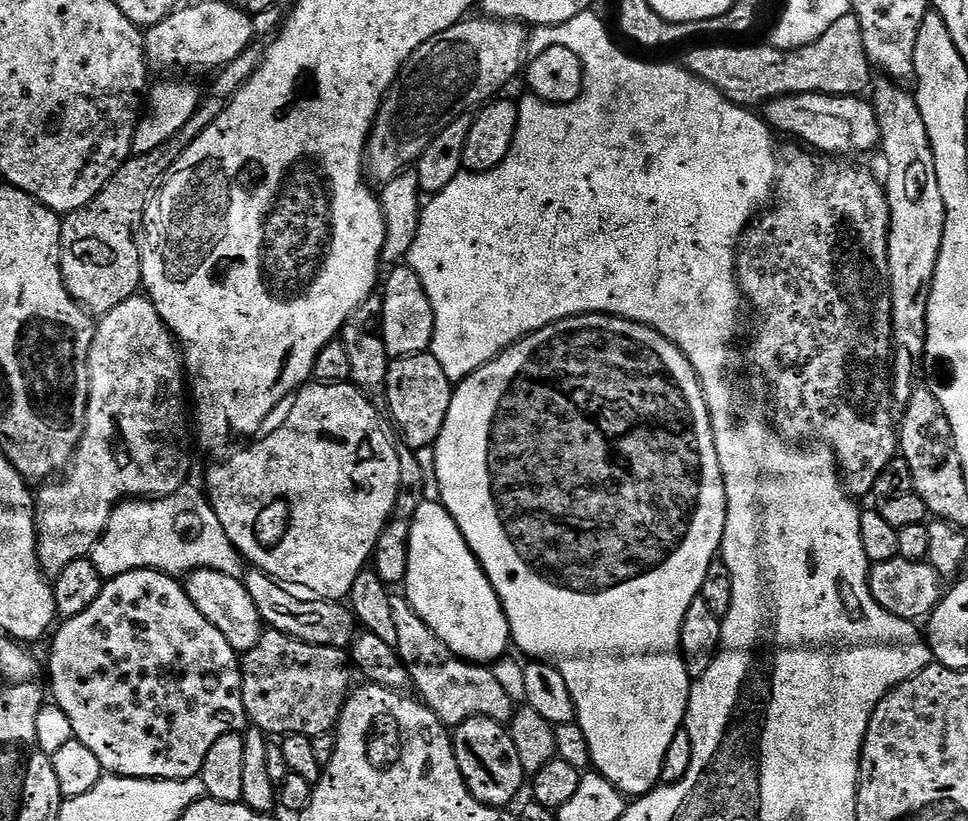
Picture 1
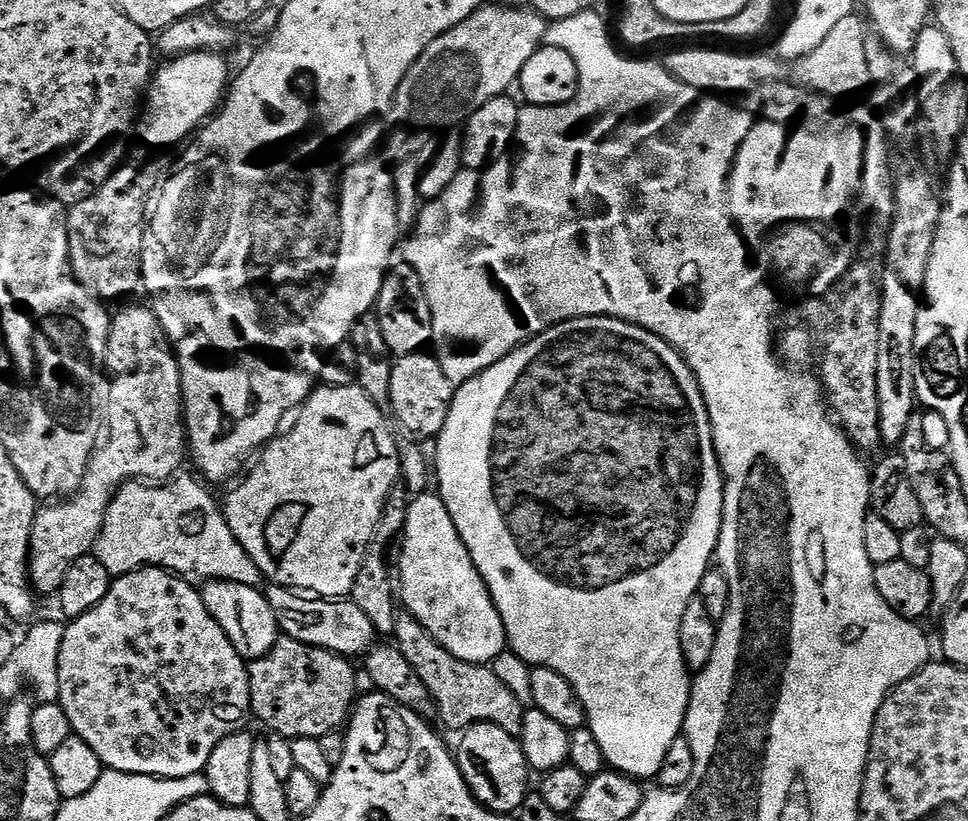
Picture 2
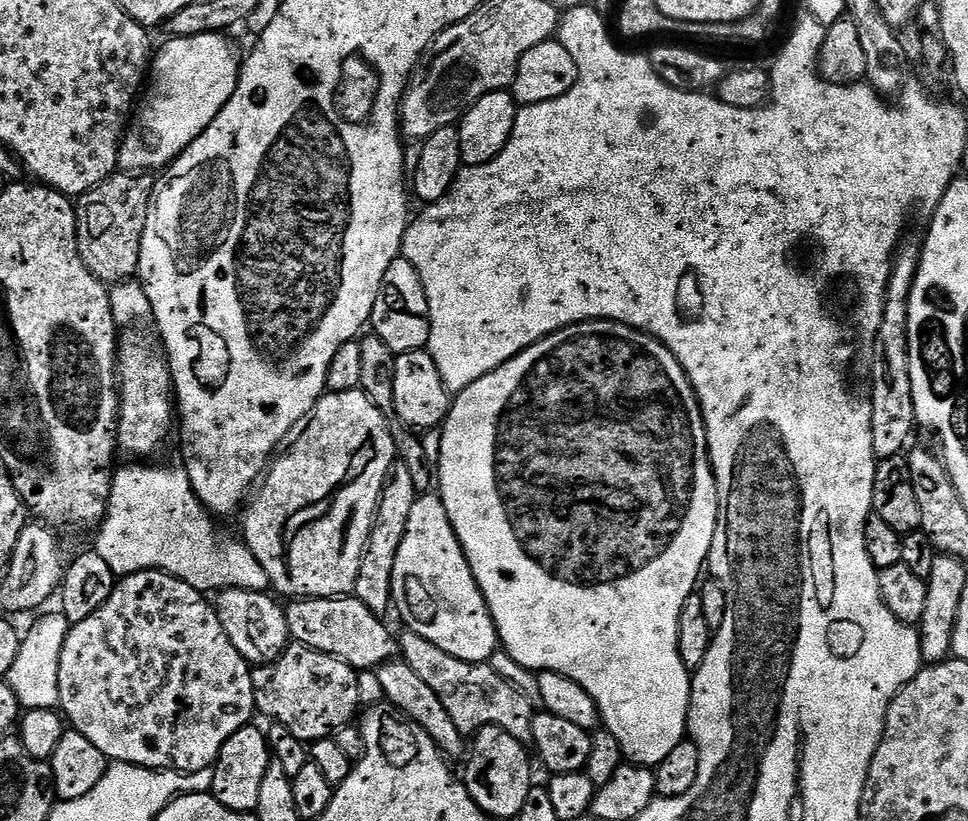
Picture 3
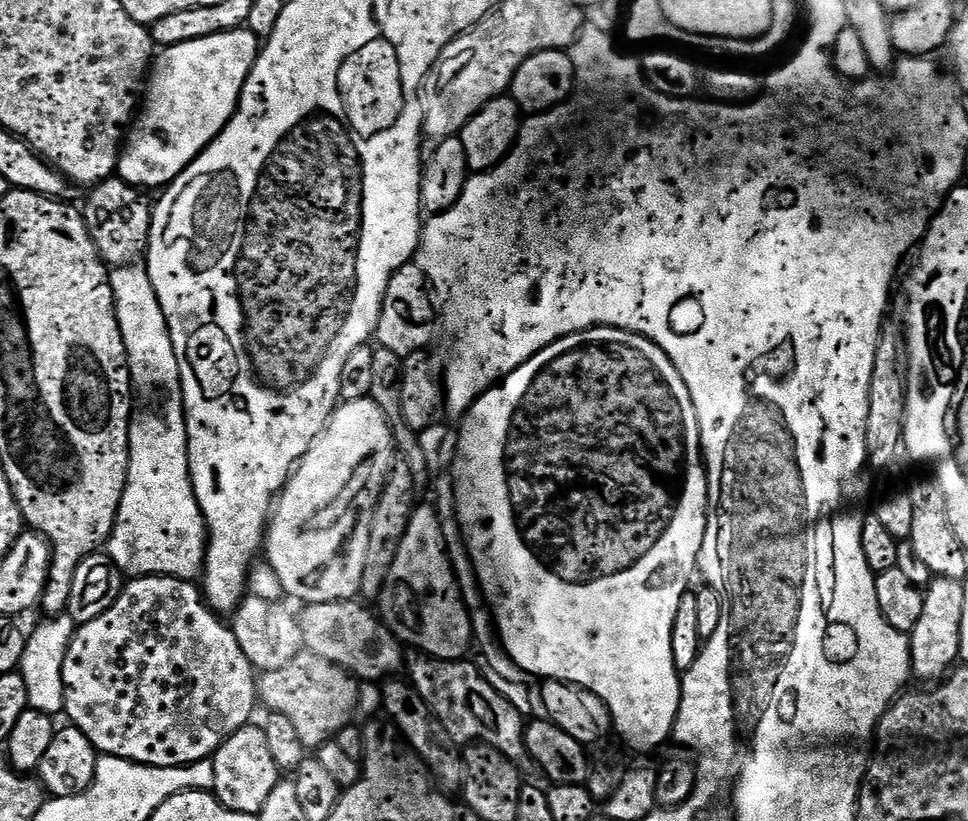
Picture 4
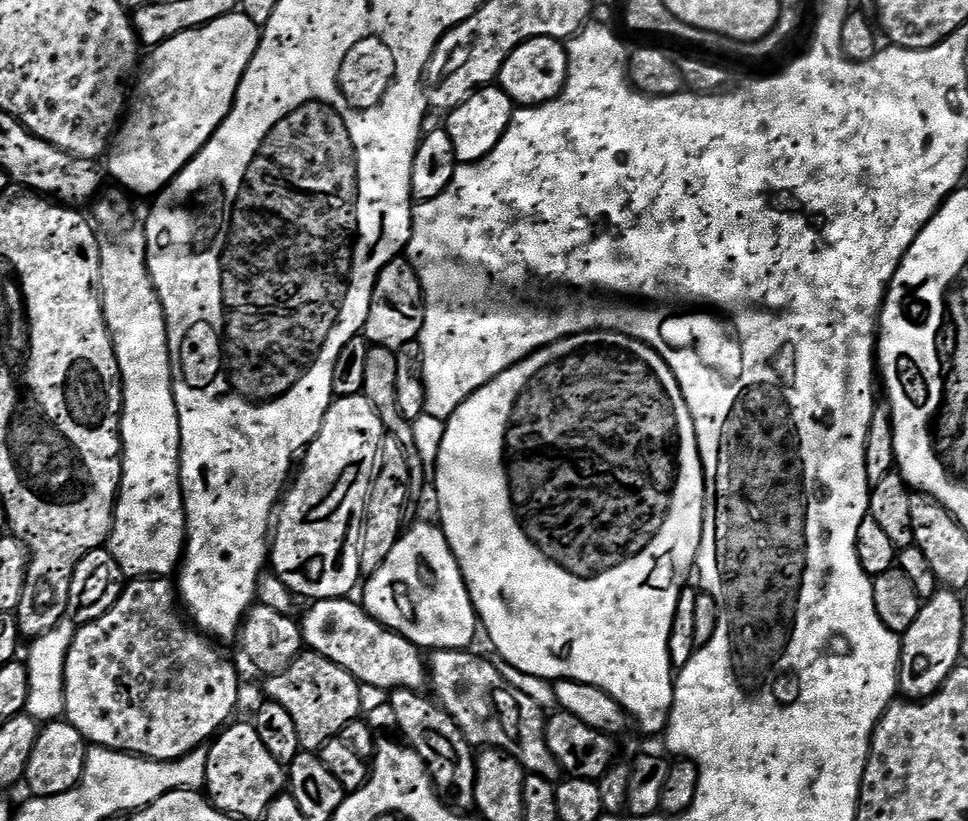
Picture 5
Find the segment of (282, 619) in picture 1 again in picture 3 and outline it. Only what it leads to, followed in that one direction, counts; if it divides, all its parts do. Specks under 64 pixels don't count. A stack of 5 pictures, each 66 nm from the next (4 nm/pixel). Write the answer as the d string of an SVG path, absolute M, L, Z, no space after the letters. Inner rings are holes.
M349 594L339 598L296 598L287 605L288 634L295 643L305 644L319 652L330 654L342 662L346 662L357 670L375 670L387 660L393 659L398 652L398 640L390 629L384 625L385 621L375 616L362 602L356 599L355 595Z

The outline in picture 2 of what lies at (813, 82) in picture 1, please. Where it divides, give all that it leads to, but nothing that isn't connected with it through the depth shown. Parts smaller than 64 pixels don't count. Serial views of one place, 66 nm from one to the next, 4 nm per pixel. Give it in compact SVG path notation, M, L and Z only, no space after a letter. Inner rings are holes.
M853 14L830 26L830 34L810 50L810 54L796 57L791 65L791 79L800 87L819 92L829 98L836 96L852 96L869 87L872 83L870 70L866 63L866 42L870 39L869 29L865 21ZM865 28L865 29L864 29ZM680 46L677 52L672 52L668 57L662 60L663 66L668 73L674 78L678 78L678 82L682 82L685 88L697 88L701 94L724 94L720 92L737 92L737 94L743 94L748 91L748 89L753 88L755 84L761 84L762 82L770 82L771 80L777 79L781 75L780 67L782 67L781 61L777 59L775 55L772 56L743 56L740 52L723 52L720 48L684 48L688 46Z

